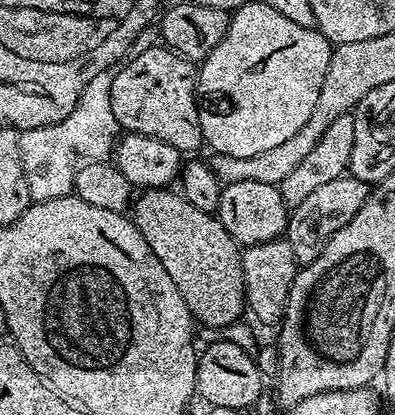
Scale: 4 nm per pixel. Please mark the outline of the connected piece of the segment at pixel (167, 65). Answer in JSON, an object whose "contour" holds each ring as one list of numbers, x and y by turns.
{"contour":[[163,46,145,48,137,51,135,55,112,77,110,106,114,110,114,118,124,132,146,134,150,138,158,138,158,142,166,142,170,146,174,146,182,154,192,154,188,152,192,152,196,147,204,144,204,135,200,125,200,106,196,99,197,65]]}

